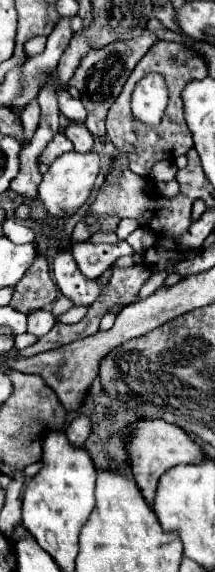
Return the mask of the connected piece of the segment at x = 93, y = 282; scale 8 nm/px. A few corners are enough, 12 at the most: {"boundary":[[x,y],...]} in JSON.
{"boundary":[[69,249],[53,263],[54,280],[75,307],[101,293],[99,279],[81,273]]}

